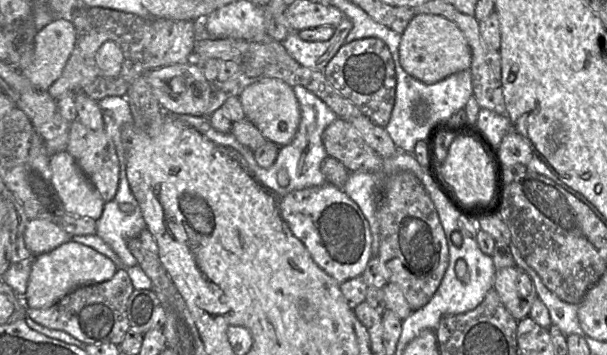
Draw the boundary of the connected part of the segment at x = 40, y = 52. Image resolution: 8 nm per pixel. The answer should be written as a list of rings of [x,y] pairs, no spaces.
[[[55,19],[38,31],[29,65],[20,71],[30,83],[40,91],[47,91],[60,77],[63,69],[74,49],[76,30],[70,20]]]

